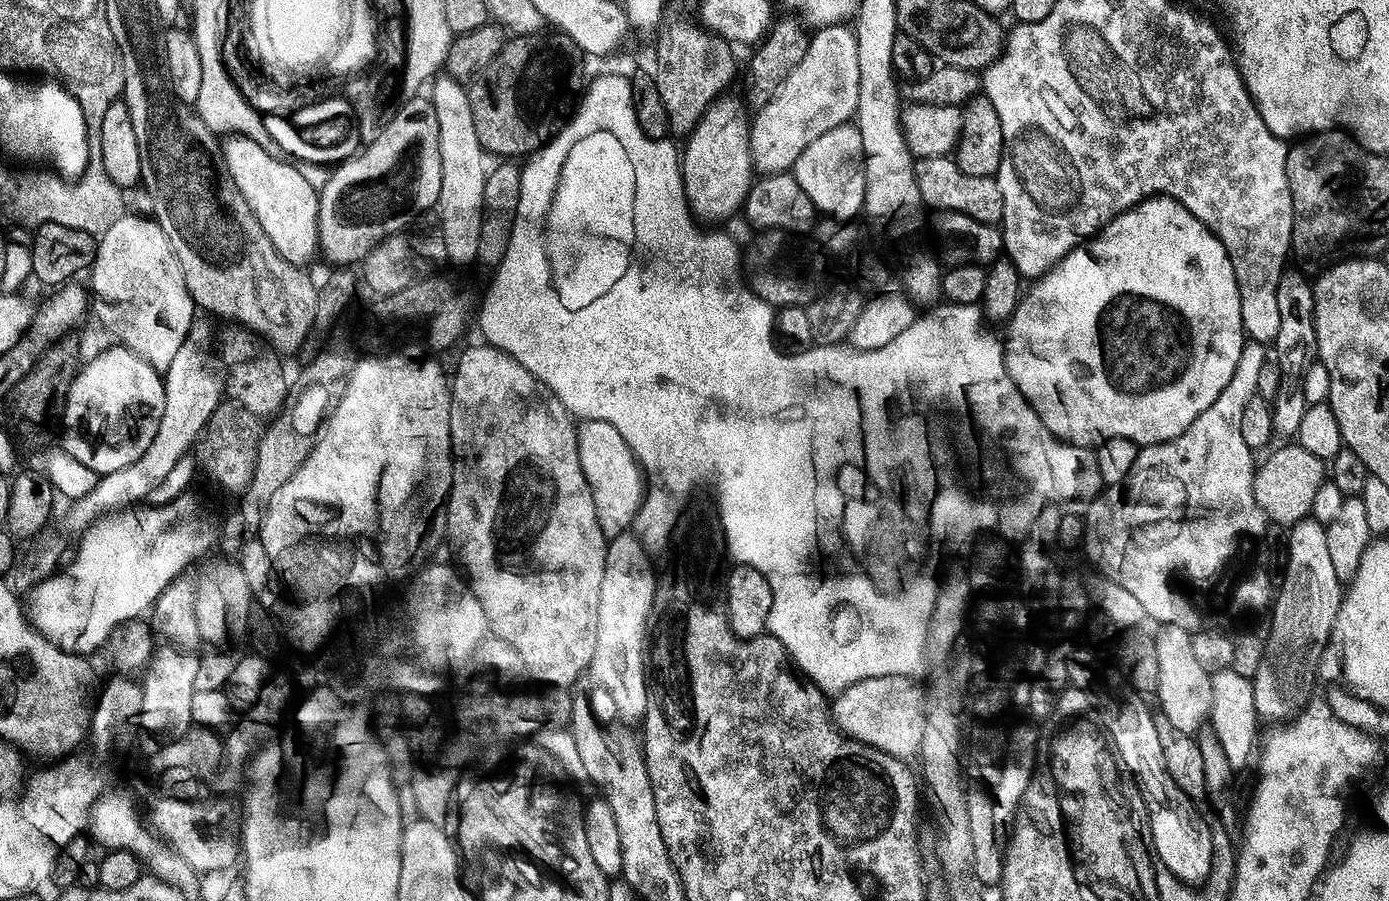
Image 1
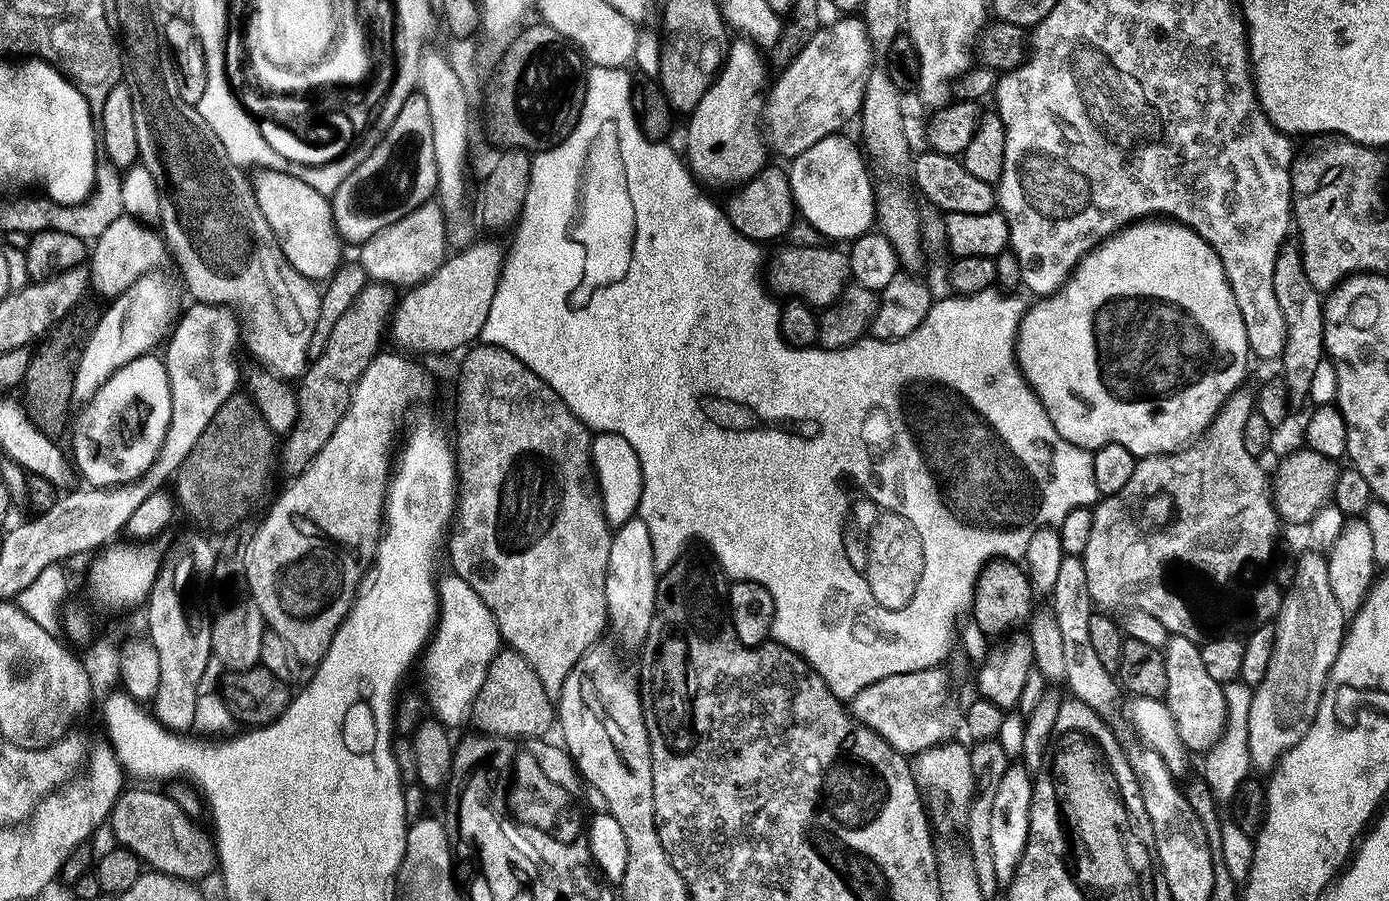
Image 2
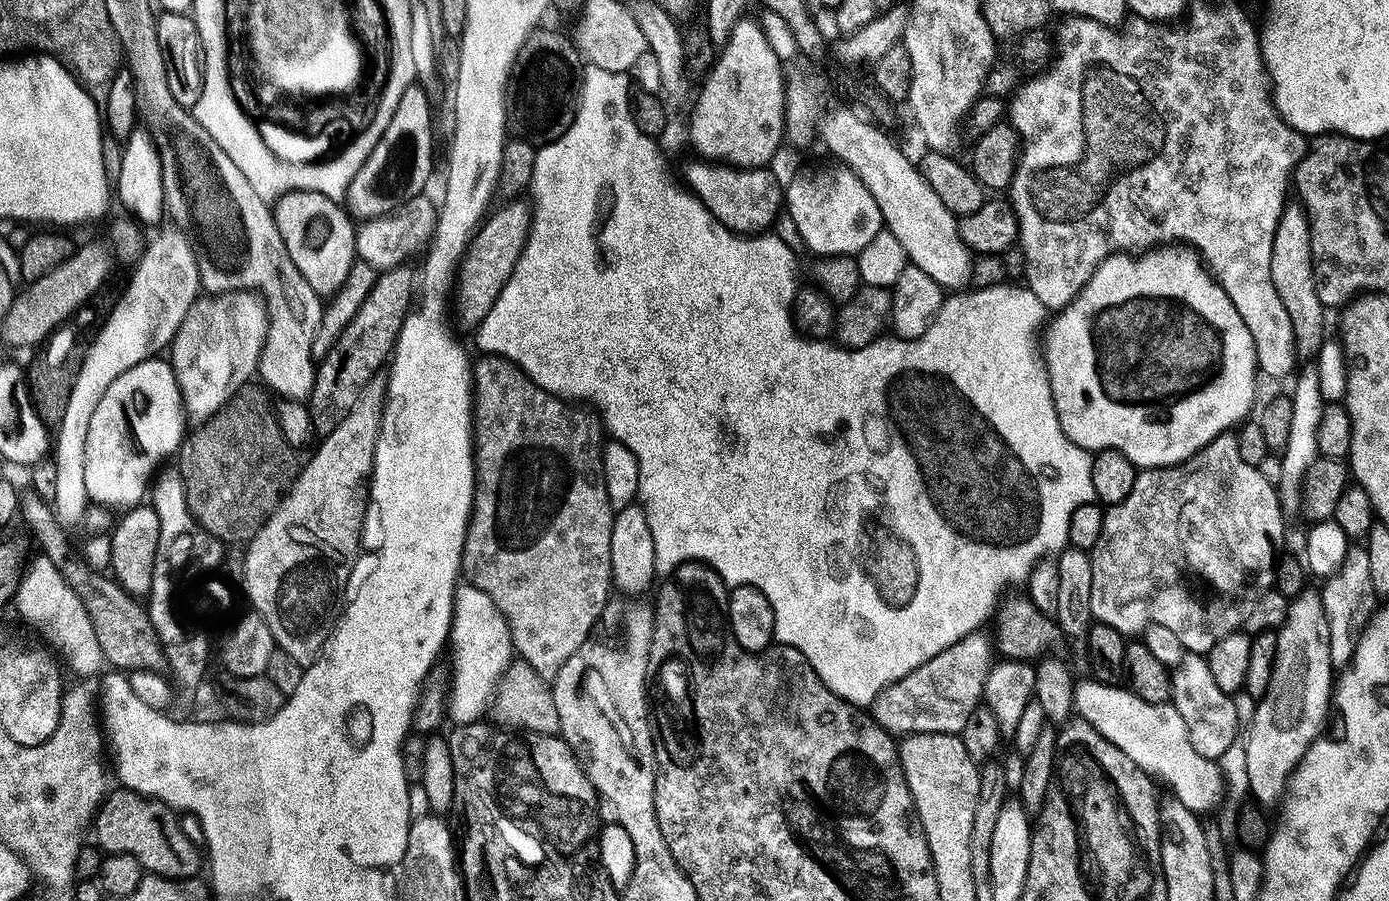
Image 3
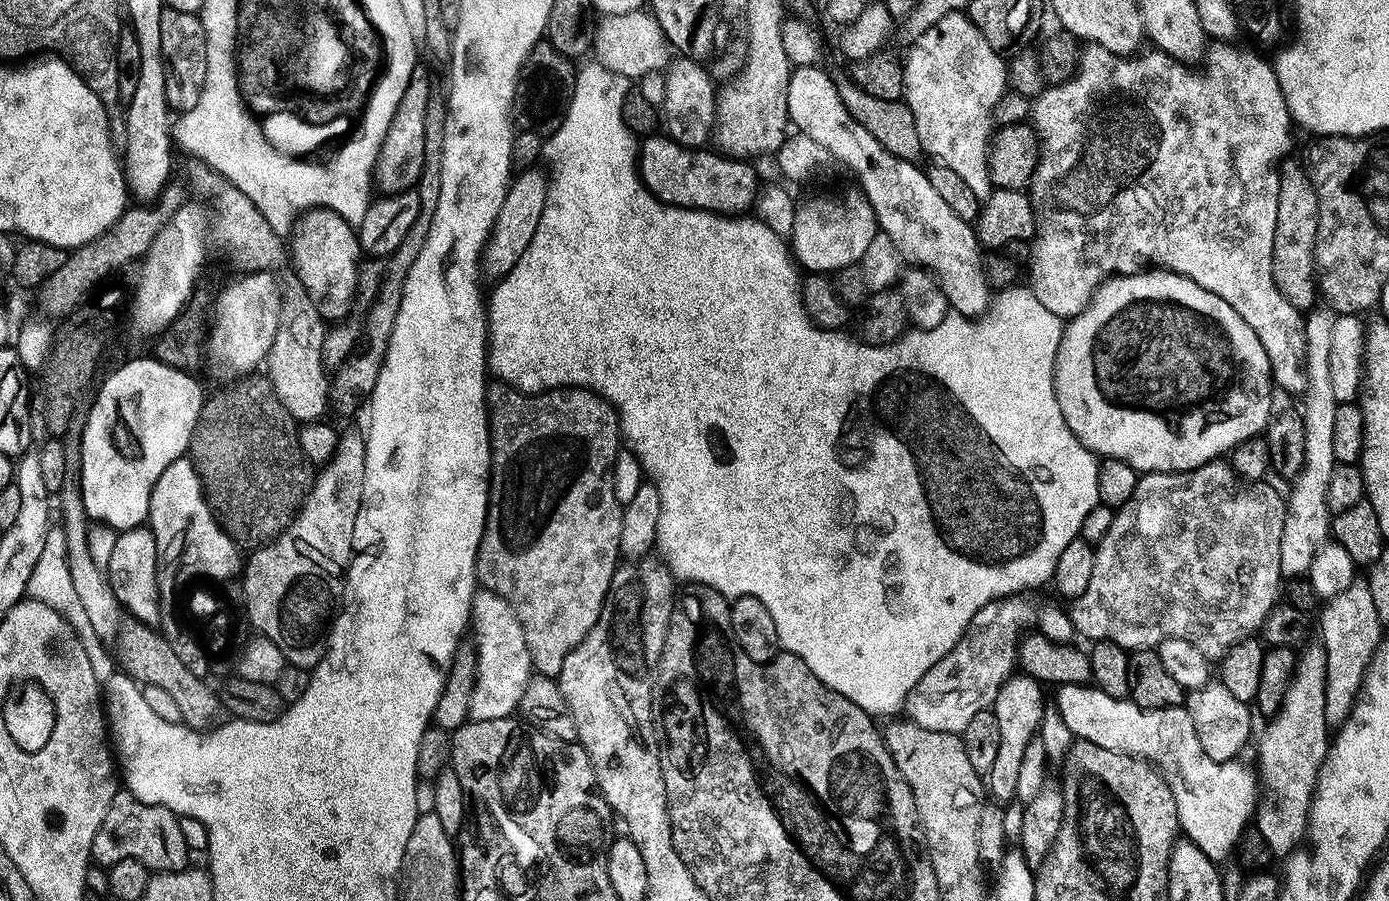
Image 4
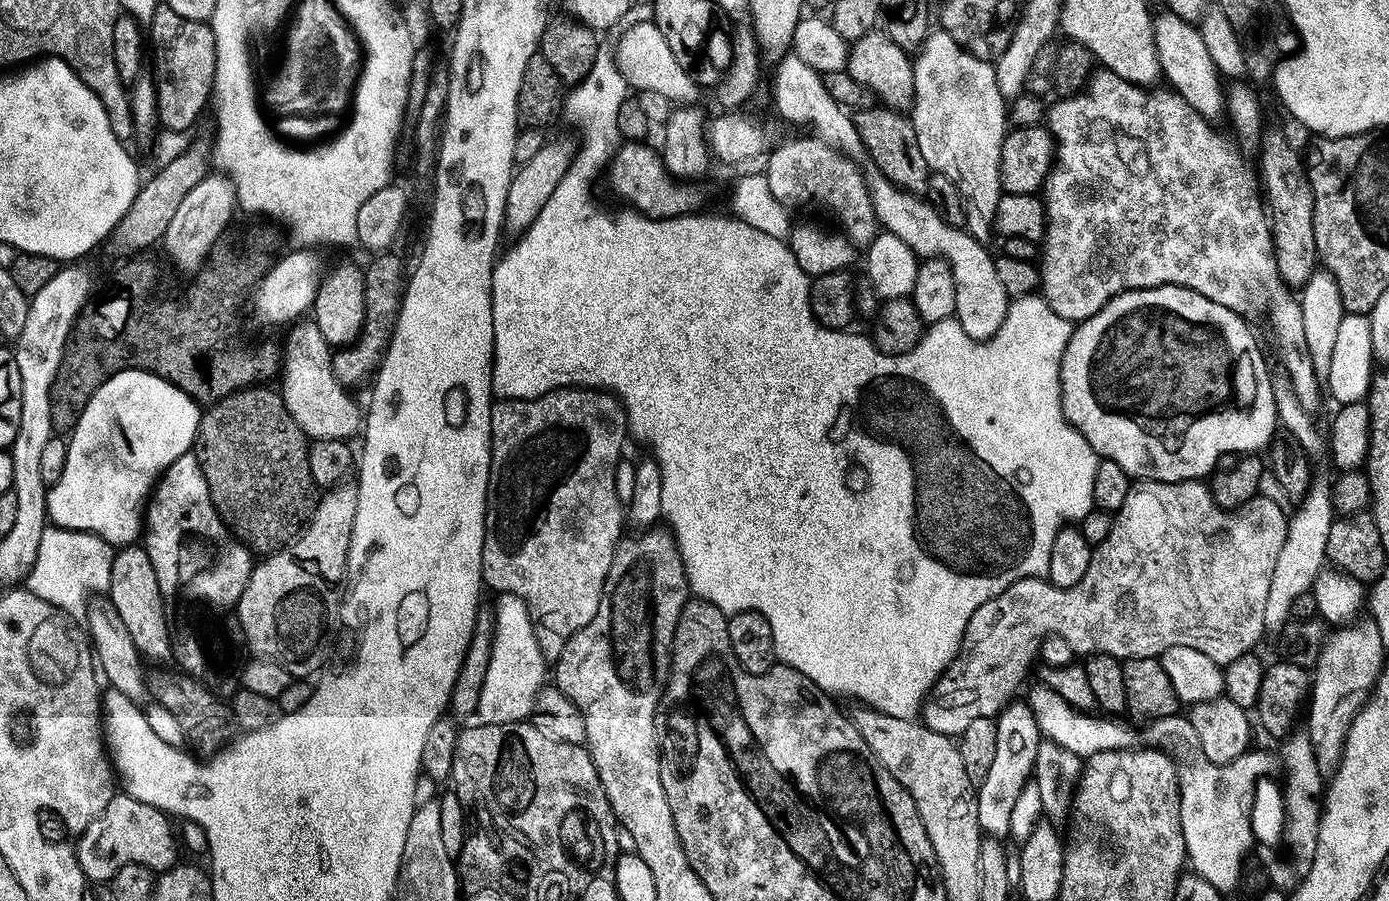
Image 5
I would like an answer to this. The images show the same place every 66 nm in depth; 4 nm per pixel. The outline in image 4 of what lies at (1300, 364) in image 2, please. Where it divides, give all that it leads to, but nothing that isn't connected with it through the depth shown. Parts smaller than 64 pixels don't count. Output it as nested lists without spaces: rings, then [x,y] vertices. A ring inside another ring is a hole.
[[[1293,158],[1281,163],[1278,169],[1278,218],[1274,222],[1274,254],[1272,273],[1278,290],[1295,308],[1308,310],[1318,300],[1318,277],[1316,274],[1316,235],[1318,234],[1318,202],[1308,173]]]

